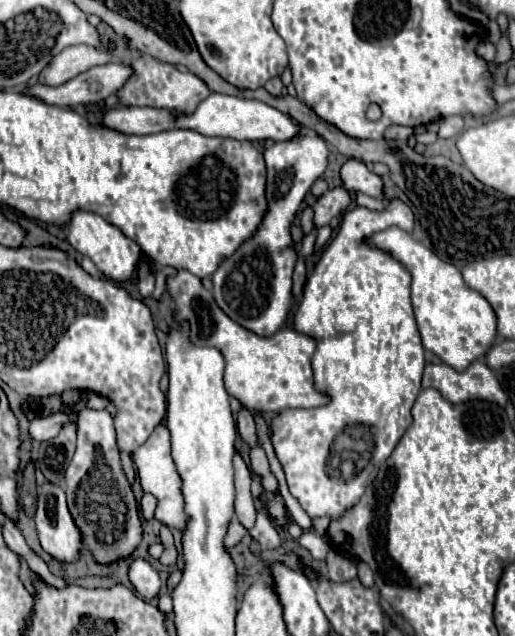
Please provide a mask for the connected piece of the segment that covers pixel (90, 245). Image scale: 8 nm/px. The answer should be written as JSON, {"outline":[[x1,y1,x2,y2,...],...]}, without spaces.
{"outline":[[73,211,71,219,67,221,67,241,81,253,87,255,95,261,95,265,113,281,121,283,125,279,133,277,135,265,139,263,141,257,141,247,125,237,117,227,113,227,111,223,107,223,105,219,101,219,97,213,85,213,85,211]]}

